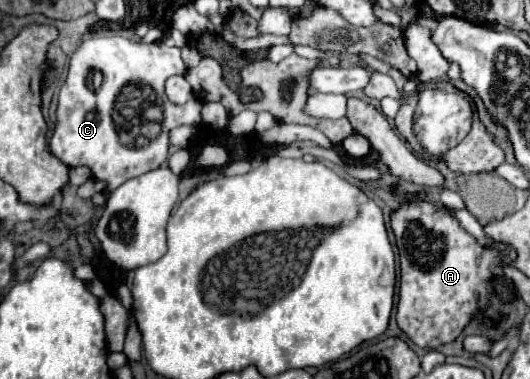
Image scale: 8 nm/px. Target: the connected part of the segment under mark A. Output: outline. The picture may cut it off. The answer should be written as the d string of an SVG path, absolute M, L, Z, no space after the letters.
M423 200L403 204L397 212L393 212L391 226L397 238L399 266L401 266L397 324L417 346L435 350L441 344L453 342L471 320L471 314L479 310L479 306L487 306L487 296L493 292L491 286L493 274L489 268L509 264L509 260L493 248L483 248L473 236L469 236L459 226L459 222L447 210L439 210Z

